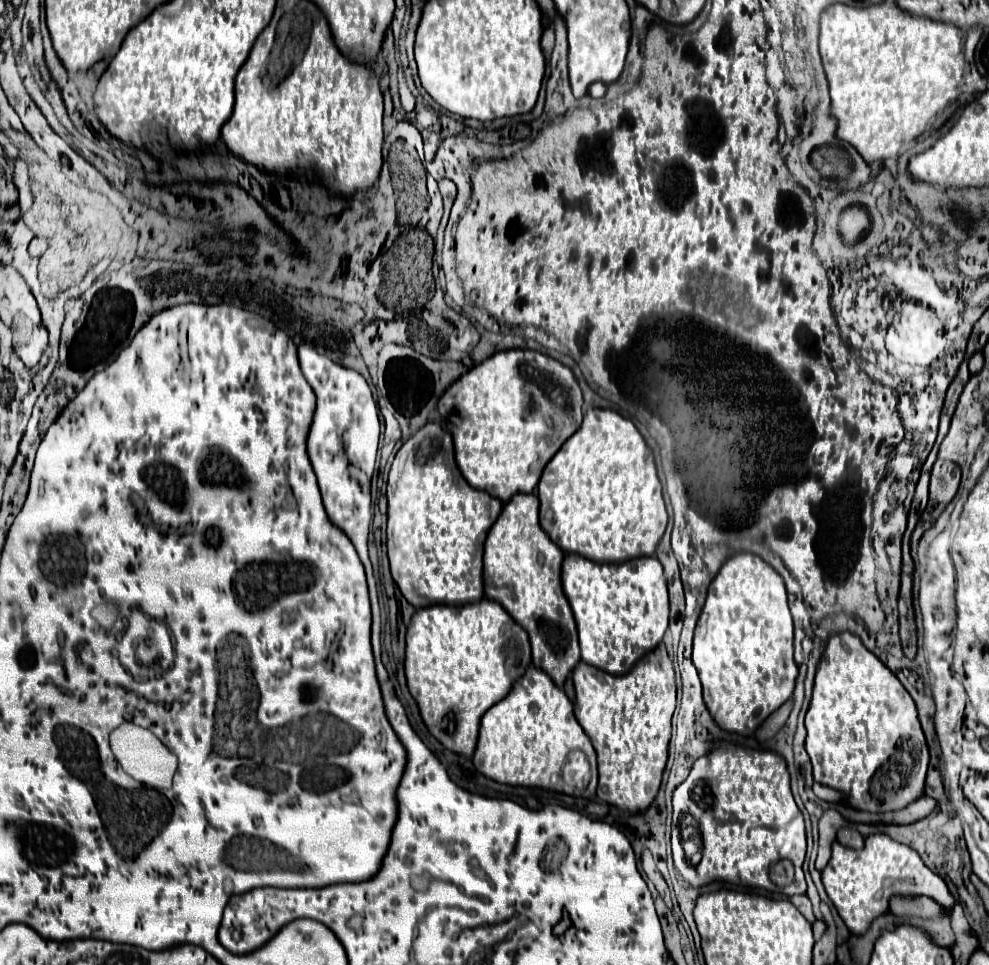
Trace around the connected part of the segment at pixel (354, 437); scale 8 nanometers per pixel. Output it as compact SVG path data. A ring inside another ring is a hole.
M308 344L298 345L297 354L302 374L316 394L316 412L314 412L306 446L308 446L312 468L318 478L322 502L328 512L328 518L348 534L348 538L354 542L358 550L358 556L362 558L366 566L372 618L380 620L377 582L370 558L368 558L368 532L372 524L370 486L364 486L358 478L350 476L350 466L354 466L365 472L372 480L380 440L378 406L372 398L372 390L368 382L356 370L350 370L332 362L330 358L318 354Z

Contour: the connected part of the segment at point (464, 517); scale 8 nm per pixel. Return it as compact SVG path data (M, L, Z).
M428 422L398 450L388 478L388 558L394 582L414 606L470 604L484 598L484 542L502 502L472 488L454 458L452 434Z

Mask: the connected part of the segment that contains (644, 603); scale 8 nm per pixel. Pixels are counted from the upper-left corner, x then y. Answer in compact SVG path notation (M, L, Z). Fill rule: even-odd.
M566 554L564 564L562 564L562 586L578 624L582 660L610 674L628 672L636 660L640 660L646 652L650 652L650 648L656 648L660 644L668 628L666 578L664 578L662 564L652 556L636 558L624 564L600 564L580 554Z

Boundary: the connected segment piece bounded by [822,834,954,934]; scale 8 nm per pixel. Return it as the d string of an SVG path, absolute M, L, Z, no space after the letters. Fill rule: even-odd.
M870 834L860 850L834 842L832 858L822 870L822 884L852 934L864 934L870 922L888 910L888 900L892 894L922 894L940 902L940 906L946 910L954 906L954 896L950 894L946 882L924 864L918 852L906 844L890 840L886 834Z

